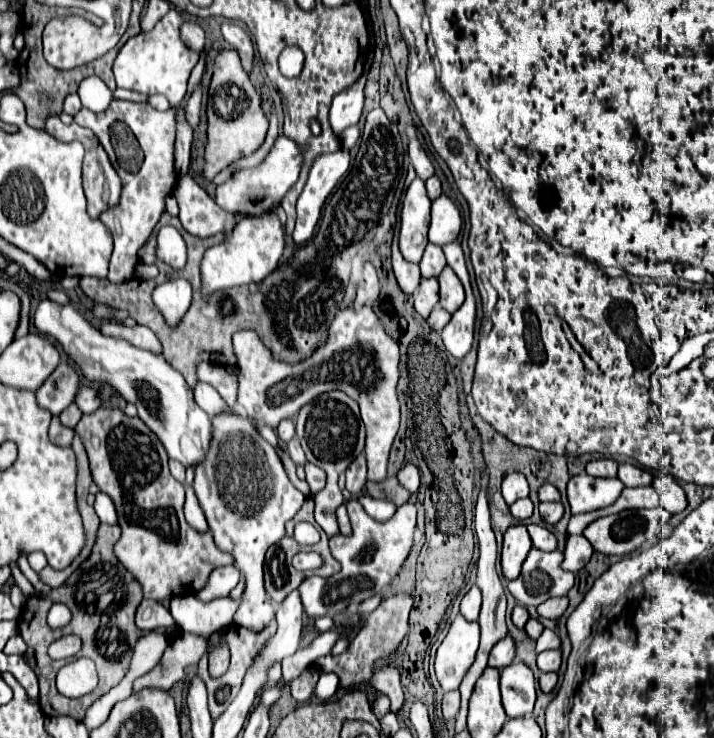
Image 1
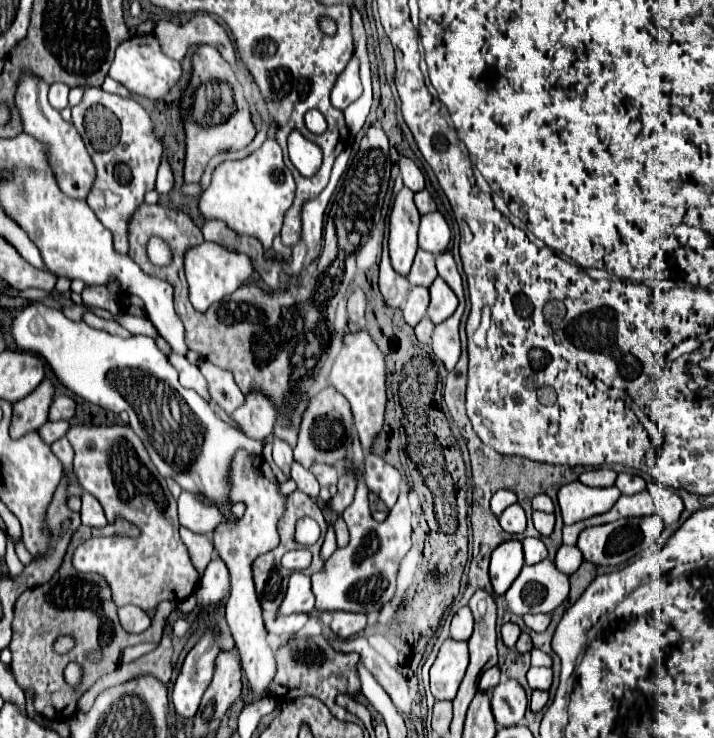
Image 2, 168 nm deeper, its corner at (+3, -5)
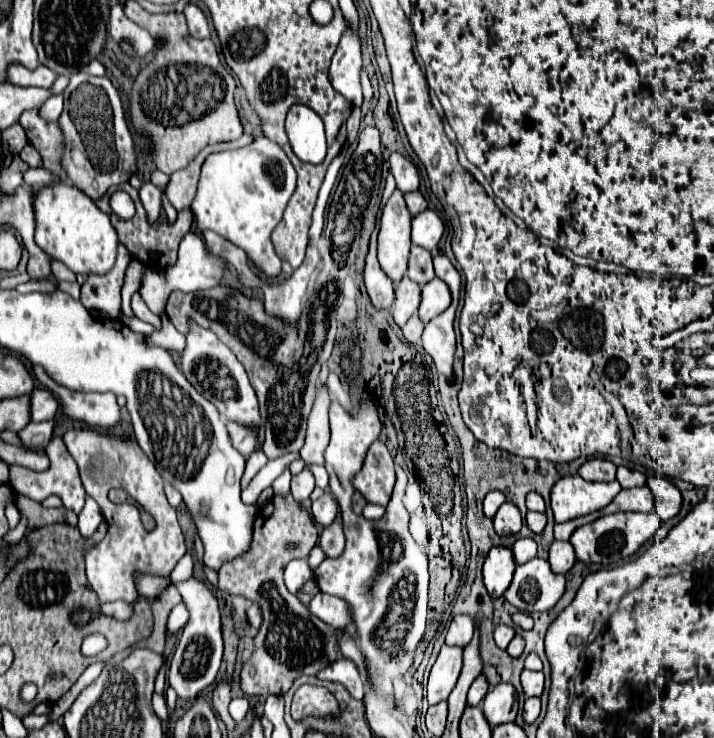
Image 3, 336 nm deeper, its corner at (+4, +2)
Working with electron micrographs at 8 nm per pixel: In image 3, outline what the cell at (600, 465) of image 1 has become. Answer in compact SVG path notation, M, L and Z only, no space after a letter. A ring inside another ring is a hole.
M591 459L579 467L579 475L587 481L615 481L615 469L607 459Z

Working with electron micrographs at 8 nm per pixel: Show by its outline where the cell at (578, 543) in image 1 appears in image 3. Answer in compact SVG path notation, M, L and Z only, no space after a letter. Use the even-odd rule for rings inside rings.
M553 541L549 549L549 565L555 573L567 573L575 561L575 551L569 541Z

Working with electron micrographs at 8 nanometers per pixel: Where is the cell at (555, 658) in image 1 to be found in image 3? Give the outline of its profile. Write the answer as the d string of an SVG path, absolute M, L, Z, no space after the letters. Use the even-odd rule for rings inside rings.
M525 669L521 673L521 683L523 683L523 691L527 697L539 697L543 693L543 681L545 681L545 675L543 671L529 671Z

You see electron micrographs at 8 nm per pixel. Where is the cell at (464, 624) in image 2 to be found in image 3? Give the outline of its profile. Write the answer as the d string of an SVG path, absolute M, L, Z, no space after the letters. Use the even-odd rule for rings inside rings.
M455 615L451 625L449 625L449 631L447 631L447 645L459 645L459 647L465 647L471 637L473 637L473 619L469 615Z

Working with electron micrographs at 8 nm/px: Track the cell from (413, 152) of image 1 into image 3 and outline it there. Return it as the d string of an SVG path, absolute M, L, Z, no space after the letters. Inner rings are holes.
M391 153L389 163L391 163L391 173L397 181L397 189L401 189L403 193L419 189L419 173L407 157L403 157L401 153Z

